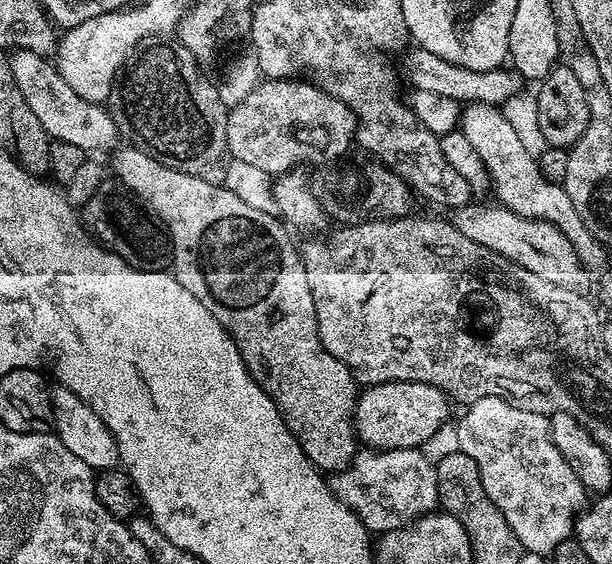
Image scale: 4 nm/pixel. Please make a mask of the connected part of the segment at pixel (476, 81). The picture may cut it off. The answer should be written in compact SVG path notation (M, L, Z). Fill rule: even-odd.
M418 46L407 50L403 57L402 69L410 87L415 90L438 93L450 97L459 103L475 103L500 107L508 99L517 96L524 87L524 79L510 67L490 69L488 72L476 72L471 68L460 67L448 60L432 54Z

